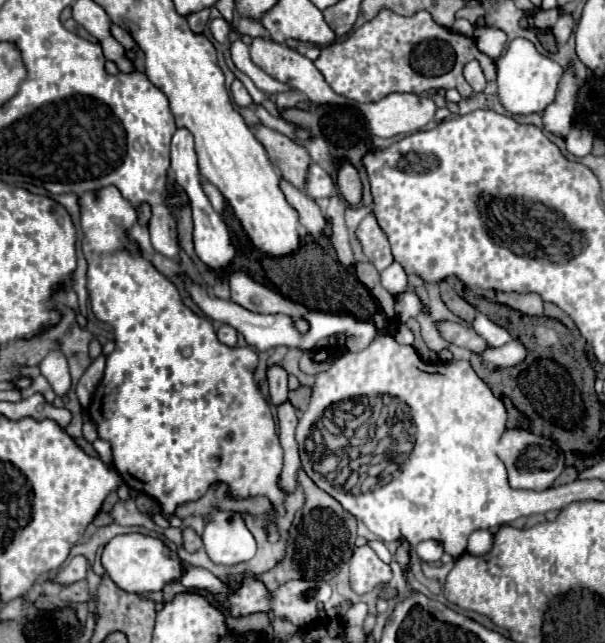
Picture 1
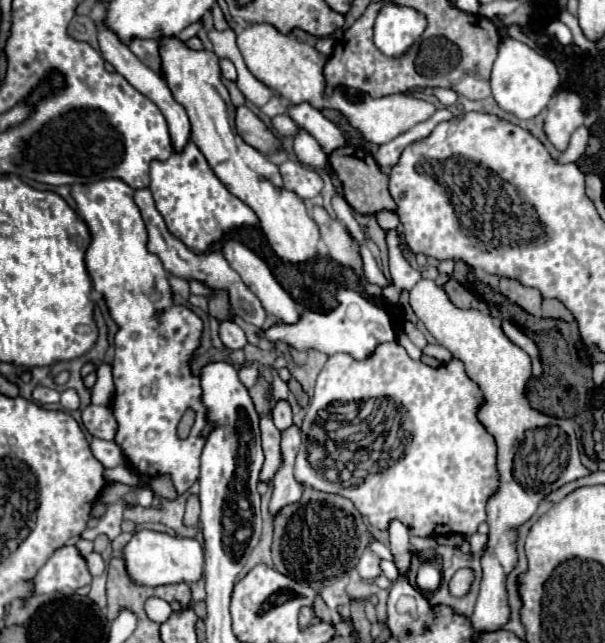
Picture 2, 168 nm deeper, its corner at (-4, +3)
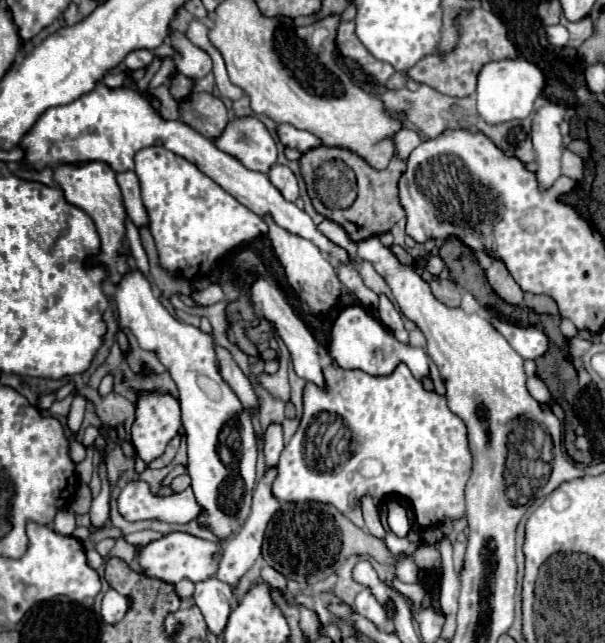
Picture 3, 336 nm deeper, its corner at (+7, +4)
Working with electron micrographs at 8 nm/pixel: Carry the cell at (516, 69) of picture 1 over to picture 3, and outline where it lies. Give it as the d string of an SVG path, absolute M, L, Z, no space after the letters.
M524 57L486 63L478 75L478 89L476 89L478 113L490 125L506 123L512 119L526 119L532 113L534 101L540 95L542 87L544 87L542 71Z

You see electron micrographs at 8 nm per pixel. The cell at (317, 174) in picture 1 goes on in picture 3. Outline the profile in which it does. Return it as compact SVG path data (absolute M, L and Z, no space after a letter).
M274 165L274 167L268 171L268 179L270 179L270 183L284 195L284 199L296 201L296 199L300 197L300 189L298 189L296 175L294 175L286 165Z

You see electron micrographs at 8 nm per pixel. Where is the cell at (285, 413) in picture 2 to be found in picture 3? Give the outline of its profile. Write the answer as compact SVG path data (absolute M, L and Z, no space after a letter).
M270 423L268 429L264 431L264 457L266 457L268 467L274 467L278 463L282 447L284 447L282 425L280 423Z

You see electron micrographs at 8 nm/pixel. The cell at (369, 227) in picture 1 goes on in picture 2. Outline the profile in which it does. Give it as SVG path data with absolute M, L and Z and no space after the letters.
M379 212L377 222L383 226L383 230L391 230L391 228L397 228L399 218L395 212Z

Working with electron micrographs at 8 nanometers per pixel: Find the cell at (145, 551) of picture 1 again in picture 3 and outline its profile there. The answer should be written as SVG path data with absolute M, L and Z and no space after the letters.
M174 531L174 533L168 533L156 541L150 541L148 545L140 547L136 551L136 561L138 561L140 573L144 573L148 577L156 577L156 579L162 579L172 585L178 583L180 579L190 579L190 581L198 583L216 573L218 563L220 563L220 543L204 541L194 535Z

